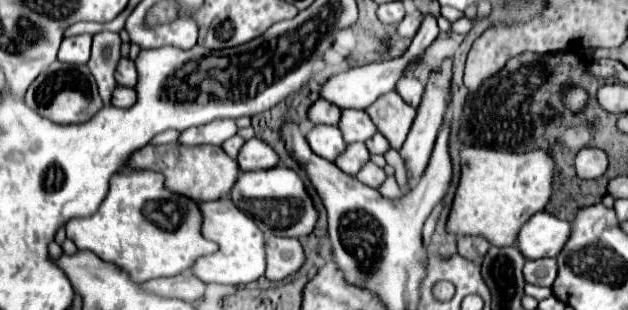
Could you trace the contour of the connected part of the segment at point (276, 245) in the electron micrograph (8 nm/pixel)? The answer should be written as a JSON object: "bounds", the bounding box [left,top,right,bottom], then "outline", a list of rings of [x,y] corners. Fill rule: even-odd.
{"bounds":[265,236,305,280],"outline":[[[265,236],[265,252],[267,252],[267,270],[265,276],[269,280],[283,280],[289,274],[295,274],[305,256],[297,238],[279,238]]]}

